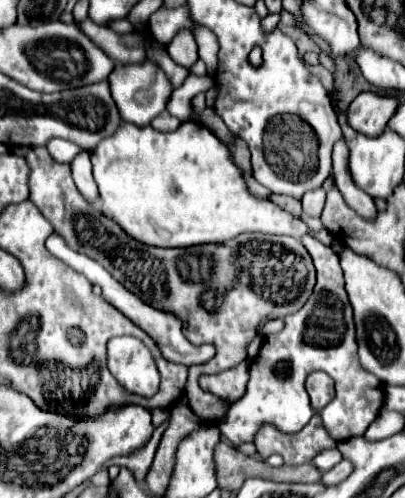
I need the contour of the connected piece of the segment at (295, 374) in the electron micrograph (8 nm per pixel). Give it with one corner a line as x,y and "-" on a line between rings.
303,235
301,243
313,257
317,269
315,291
297,313
285,317
285,329
281,333
265,337
257,359
251,363
251,379
245,394
219,421
221,433
233,445
251,441
261,423
271,423
283,433
301,431
315,415
305,391
305,379
311,371
325,371
335,381
335,399
319,411
327,433
335,441
361,437
379,413
383,385
377,383
377,377
361,369
357,361
353,311
345,293
339,257
313,235

